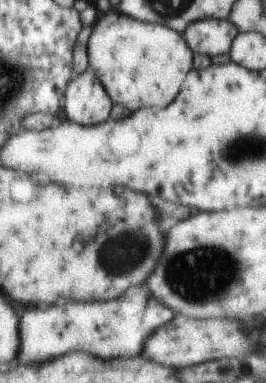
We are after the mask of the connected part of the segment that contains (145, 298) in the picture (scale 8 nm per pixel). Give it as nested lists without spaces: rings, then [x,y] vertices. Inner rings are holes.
[[[142,285],[130,297],[108,303],[66,303],[48,309],[30,309],[22,315],[22,363],[48,361],[72,351],[90,351],[100,357],[136,357],[152,331],[170,323],[175,317],[171,309],[158,303]]]

